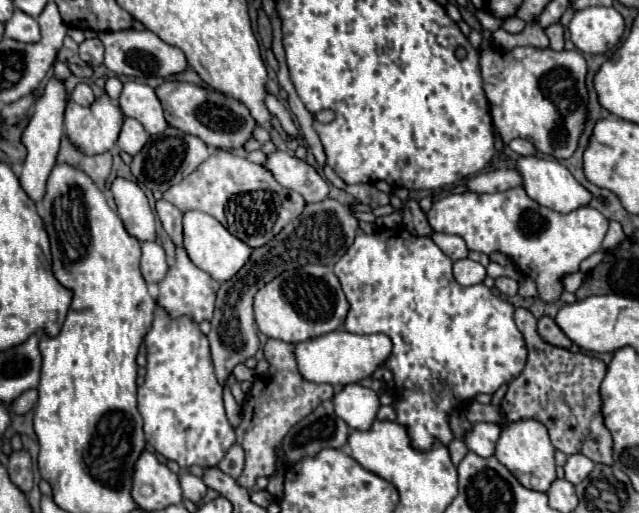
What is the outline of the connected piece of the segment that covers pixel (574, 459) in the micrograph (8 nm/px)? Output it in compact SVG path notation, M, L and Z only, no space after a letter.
M580 453L570 455L568 461L566 461L566 465L564 465L566 479L572 485L578 485L584 477L588 477L588 473L592 471L592 465L594 465L594 461L590 461L586 455L580 455Z

